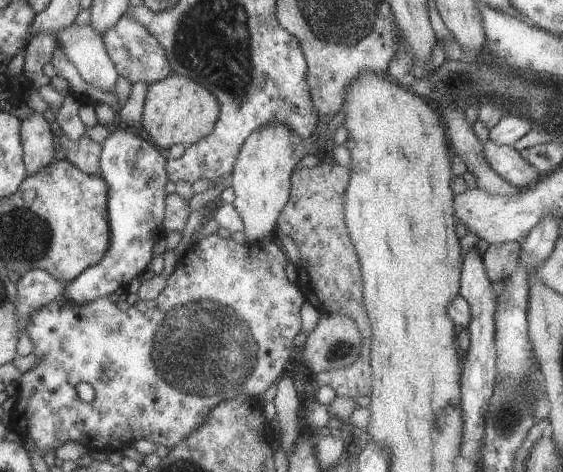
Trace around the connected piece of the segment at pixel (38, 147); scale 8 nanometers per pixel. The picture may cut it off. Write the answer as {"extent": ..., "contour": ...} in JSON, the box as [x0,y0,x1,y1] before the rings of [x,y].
{"extent":[19,112,57,175],"contour":[[[31,112],[27,118],[21,120],[19,136],[23,151],[23,164],[27,175],[32,175],[46,169],[46,166],[49,166],[55,160],[54,156],[57,146],[54,147],[54,133],[54,126],[46,122],[38,112]]]}

